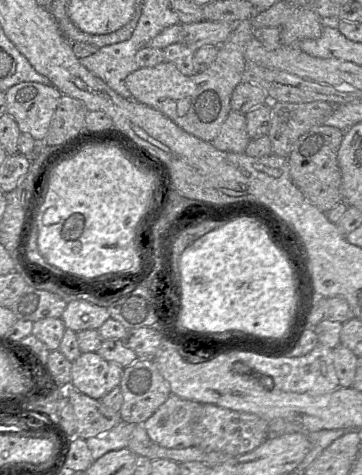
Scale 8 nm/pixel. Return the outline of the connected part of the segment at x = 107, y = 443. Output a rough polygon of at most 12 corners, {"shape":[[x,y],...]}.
{"shape":[[120,421],[86,439],[93,459],[128,448],[136,423]]}

